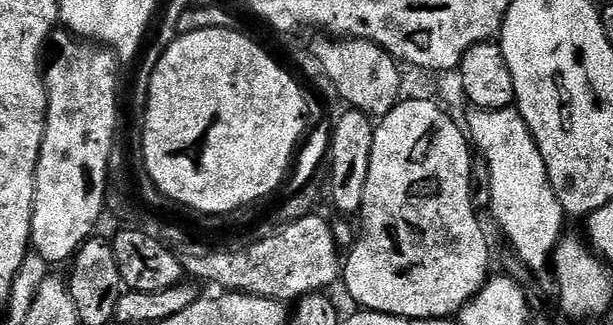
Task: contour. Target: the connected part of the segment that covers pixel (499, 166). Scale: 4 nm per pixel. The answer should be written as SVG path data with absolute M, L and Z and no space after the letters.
M515 107L493 112L478 108L469 113L467 131L478 152L480 147L479 155L488 164L490 172L490 212L496 215L505 238L512 243L512 248L516 251L513 252L515 259L529 270L547 269L552 251L556 249L562 235L562 209L552 184L548 181L546 162L542 162L542 154L538 150L536 139L530 134L526 122Z

